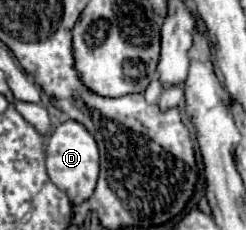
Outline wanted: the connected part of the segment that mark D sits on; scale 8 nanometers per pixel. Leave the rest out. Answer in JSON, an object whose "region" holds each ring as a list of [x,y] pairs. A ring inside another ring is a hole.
{"region":[[[67,120],[53,130],[47,142],[47,174],[59,190],[67,192],[71,204],[75,206],[93,196],[99,176],[99,150],[93,136],[81,124]]]}

